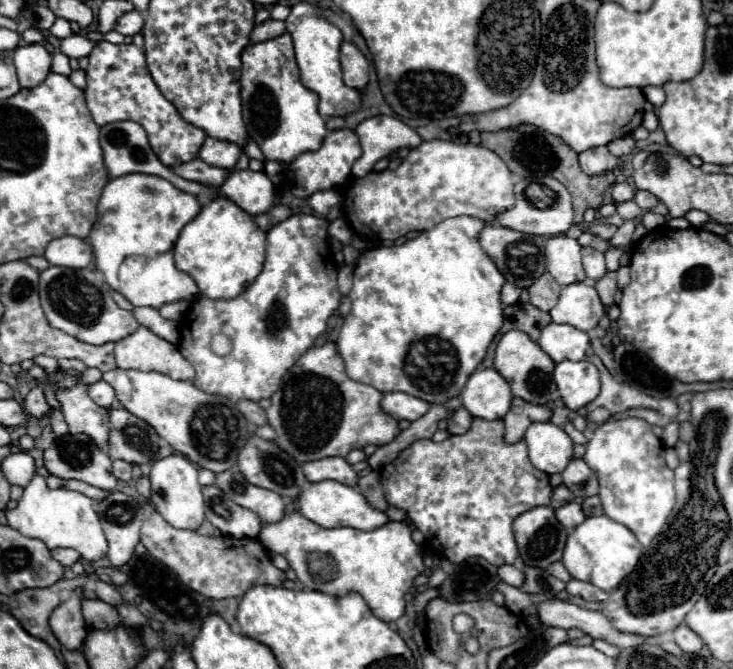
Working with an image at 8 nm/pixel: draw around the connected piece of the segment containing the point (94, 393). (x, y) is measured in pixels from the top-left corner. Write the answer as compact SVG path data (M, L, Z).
M99 381L99 383L93 383L89 385L89 397L103 409L111 409L113 401L115 401L115 391L109 383L105 381Z

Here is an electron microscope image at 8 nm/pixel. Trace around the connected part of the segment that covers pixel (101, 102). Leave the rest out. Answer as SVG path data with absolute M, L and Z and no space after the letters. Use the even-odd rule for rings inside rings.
M97 43L93 53L89 55L87 67L87 89L85 89L87 107L97 125L131 119L143 125L147 131L151 149L159 157L159 161L167 167L175 167L179 163L191 161L197 157L199 147L203 145L205 131L187 123L181 113L169 103L161 91L157 89L145 61L145 53L133 43Z

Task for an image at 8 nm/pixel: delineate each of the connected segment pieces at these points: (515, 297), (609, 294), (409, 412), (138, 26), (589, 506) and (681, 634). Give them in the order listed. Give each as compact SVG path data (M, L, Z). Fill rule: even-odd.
M505 283L501 289L501 301L505 305L515 305L519 301L519 295L521 295L521 289L515 287L513 283Z
M609 271L603 279L599 279L595 283L595 291L599 293L599 299L605 307L611 307L615 301L613 301L613 295L615 295L615 289L617 289L617 273L615 271Z
M383 393L381 397L381 409L393 419L417 421L429 411L429 407L431 405L427 401L407 395L407 393Z
M133 9L133 11L129 11L117 19L115 31L119 31L125 37L133 37L143 29L143 25L145 25L145 17L137 9Z
M587 497L585 501L583 501L583 513L587 515L587 517L591 517L591 515L601 515L603 511L601 511L601 501L597 499L597 497Z
M679 625L673 631L673 641L685 651L685 653L697 653L703 647L703 641L699 639L699 635L695 635L687 625Z

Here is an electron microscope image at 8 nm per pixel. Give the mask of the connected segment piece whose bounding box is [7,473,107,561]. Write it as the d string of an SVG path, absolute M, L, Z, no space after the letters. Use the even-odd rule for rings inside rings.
M33 475L31 483L25 487L23 497L17 507L7 513L7 523L27 537L41 539L49 549L71 547L79 551L85 561L99 561L107 553L105 533L101 529L99 517L93 509L93 501L77 491L67 489L49 489L41 475Z

